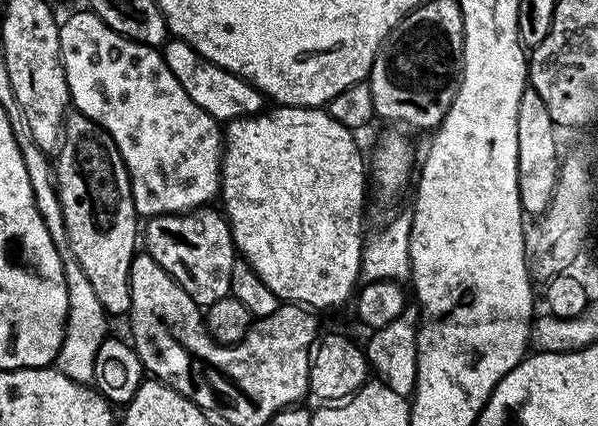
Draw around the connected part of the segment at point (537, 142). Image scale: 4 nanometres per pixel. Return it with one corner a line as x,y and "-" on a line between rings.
527,86
520,98
520,110
516,113
516,146
518,147
518,193
522,203
523,212
539,218
550,209
550,203
554,197
555,182
558,180
560,167
560,155
558,156
558,144
556,142
556,125
552,122
552,114
544,107
544,101
536,90

